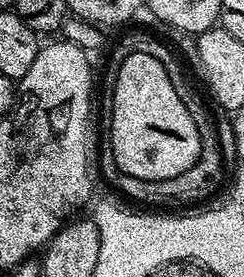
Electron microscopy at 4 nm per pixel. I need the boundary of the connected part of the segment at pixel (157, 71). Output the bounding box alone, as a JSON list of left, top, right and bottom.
[109,49,201,182]

